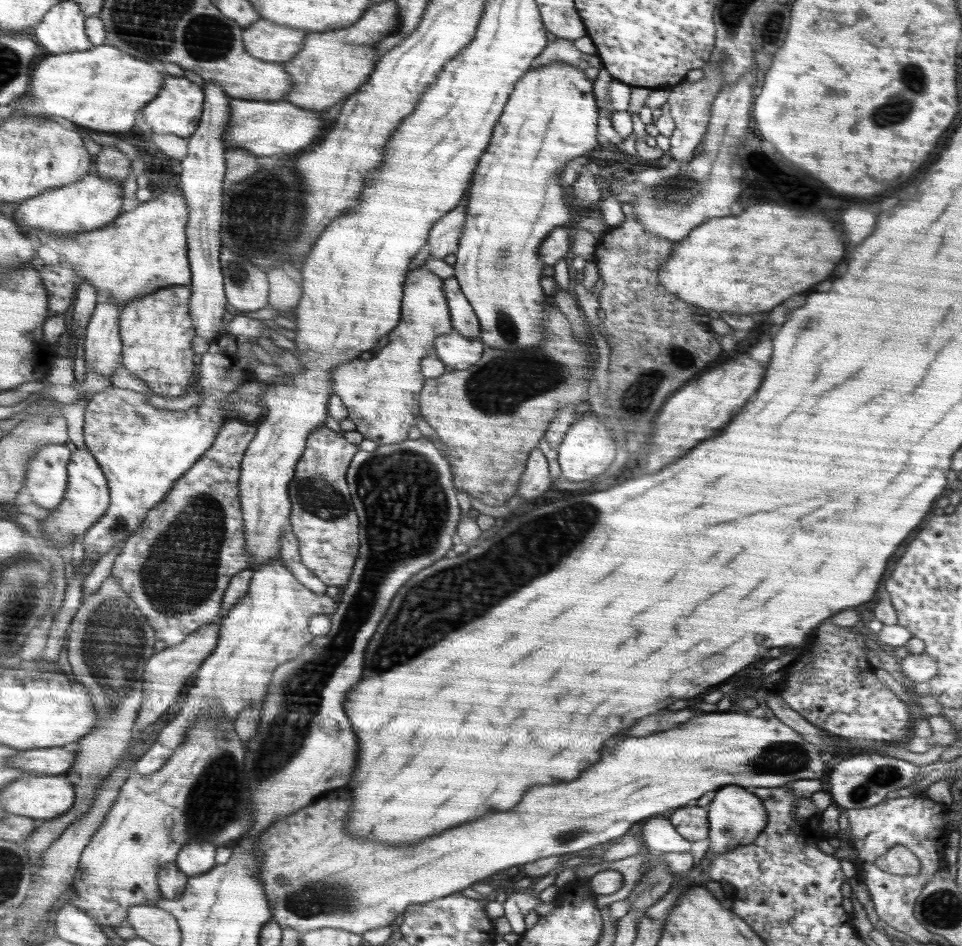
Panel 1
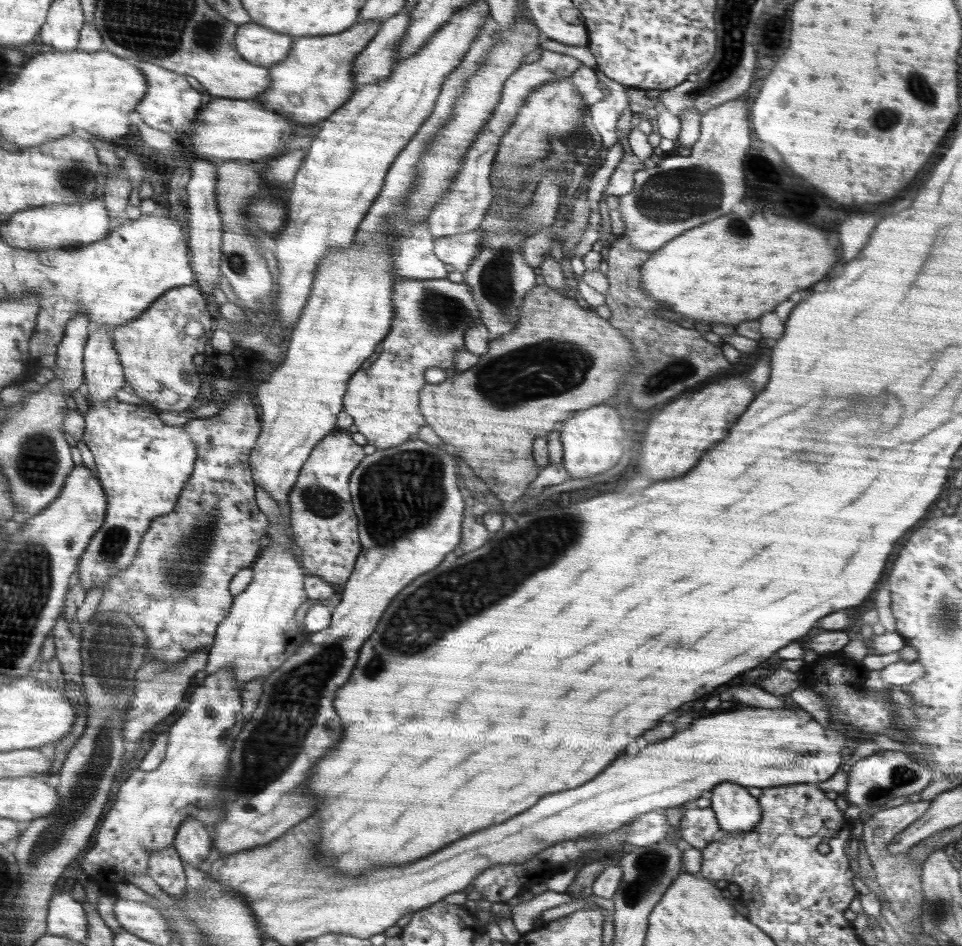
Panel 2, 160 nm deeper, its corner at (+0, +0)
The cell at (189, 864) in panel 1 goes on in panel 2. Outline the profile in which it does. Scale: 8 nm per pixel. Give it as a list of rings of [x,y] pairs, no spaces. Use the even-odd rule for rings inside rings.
[[[192,817],[179,826],[173,847],[182,862],[191,864],[192,868],[206,868],[212,859],[213,838],[207,831],[206,826]]]

